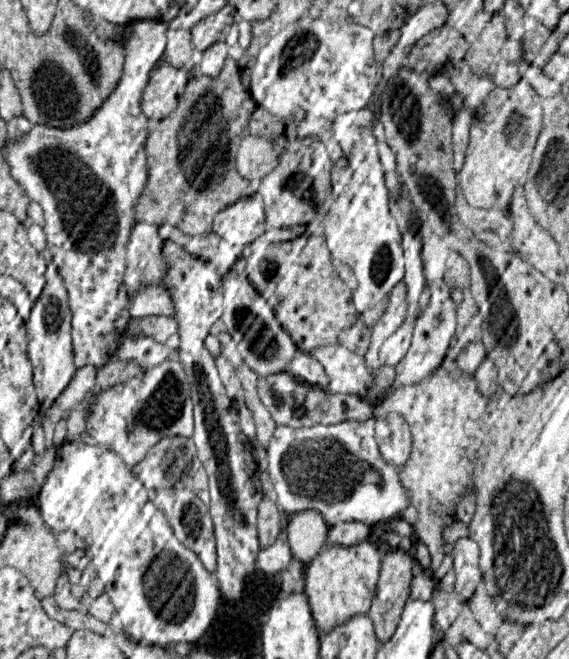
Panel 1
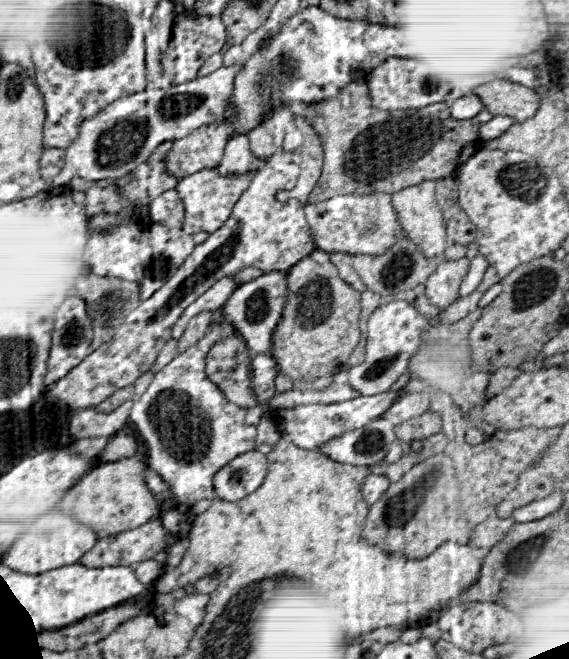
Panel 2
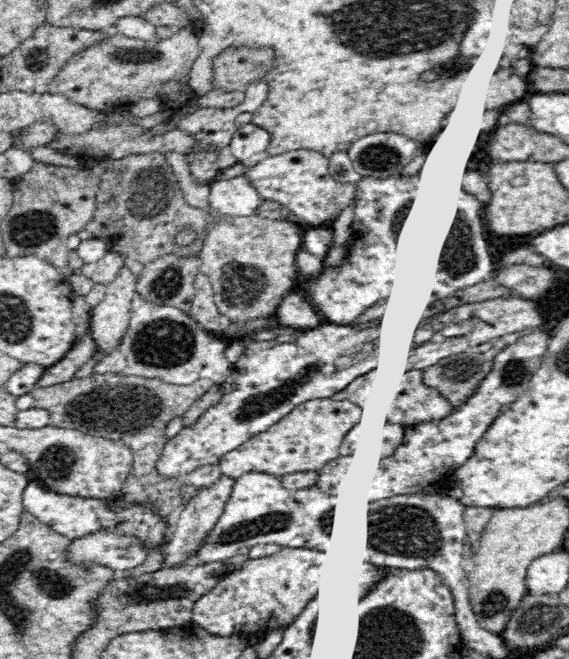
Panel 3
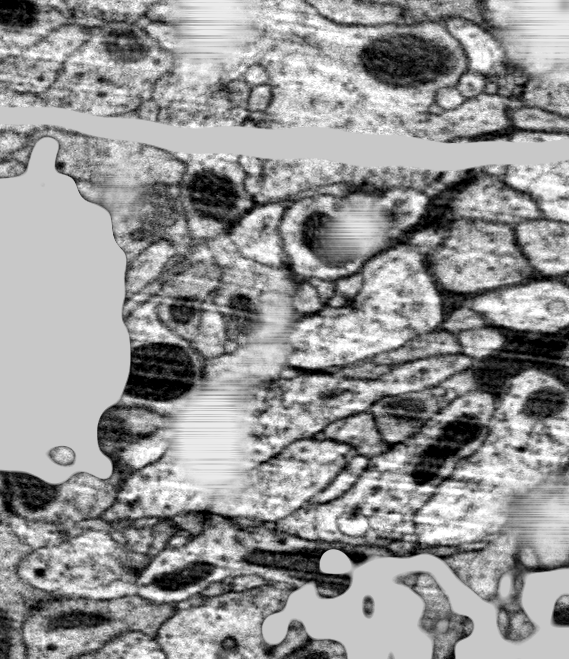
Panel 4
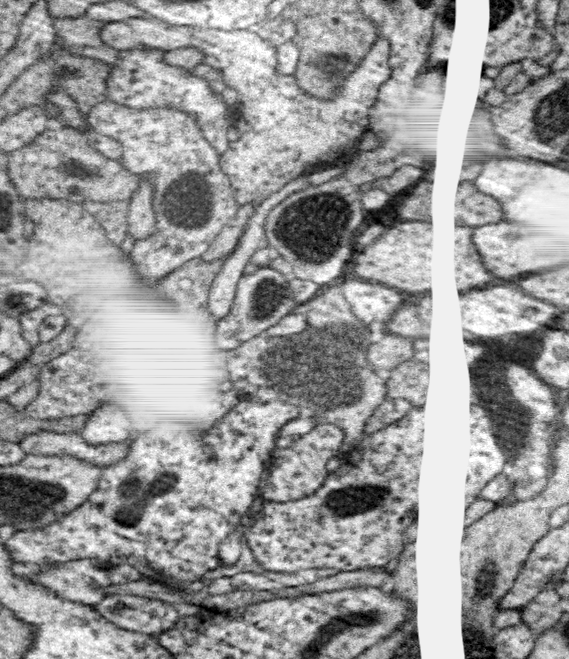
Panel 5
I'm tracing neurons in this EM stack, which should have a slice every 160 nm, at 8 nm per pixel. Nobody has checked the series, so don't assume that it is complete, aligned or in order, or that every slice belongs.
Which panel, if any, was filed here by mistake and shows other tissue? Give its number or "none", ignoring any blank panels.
none

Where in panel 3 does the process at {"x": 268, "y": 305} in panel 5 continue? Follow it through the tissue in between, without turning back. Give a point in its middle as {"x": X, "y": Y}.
{"x": 235, "y": 197}

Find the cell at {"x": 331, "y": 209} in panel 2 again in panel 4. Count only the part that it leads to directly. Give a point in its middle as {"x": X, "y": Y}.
{"x": 143, "y": 364}

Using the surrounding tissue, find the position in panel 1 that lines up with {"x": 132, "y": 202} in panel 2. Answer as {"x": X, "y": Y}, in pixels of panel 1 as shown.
{"x": 108, "y": 383}

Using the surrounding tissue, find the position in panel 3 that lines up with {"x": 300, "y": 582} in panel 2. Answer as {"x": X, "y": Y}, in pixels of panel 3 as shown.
{"x": 364, "y": 38}

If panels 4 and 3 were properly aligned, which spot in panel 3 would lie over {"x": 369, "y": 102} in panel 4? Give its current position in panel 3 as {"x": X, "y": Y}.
{"x": 343, "y": 77}

